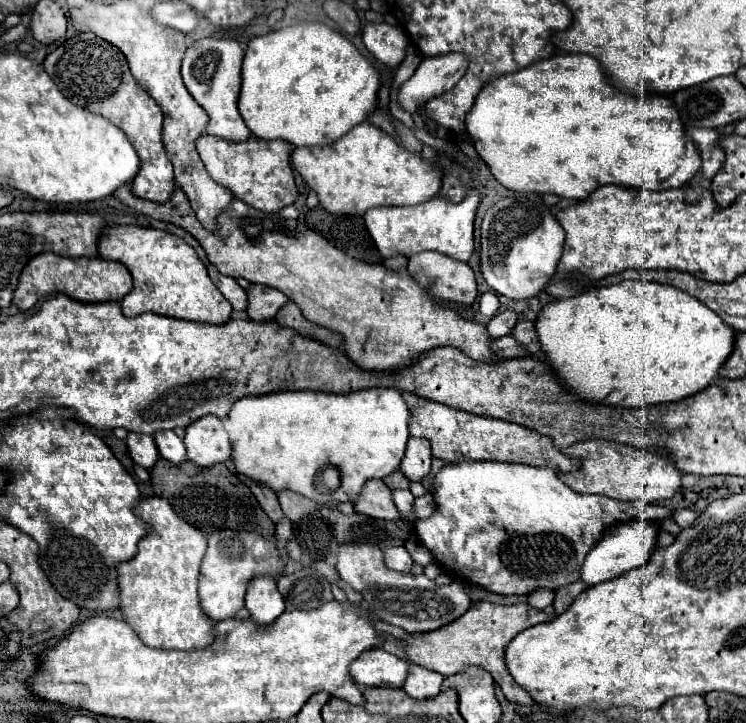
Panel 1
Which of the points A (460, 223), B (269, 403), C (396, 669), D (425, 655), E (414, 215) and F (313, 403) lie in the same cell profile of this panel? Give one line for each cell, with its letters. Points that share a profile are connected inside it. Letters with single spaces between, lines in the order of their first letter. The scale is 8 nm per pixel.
A E
B F
C
D

